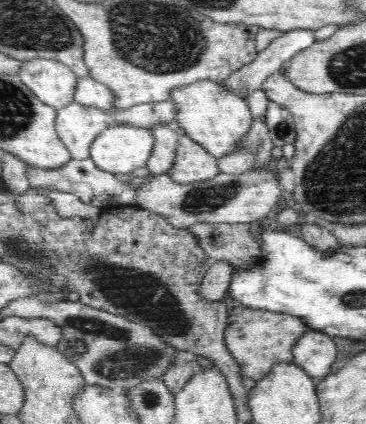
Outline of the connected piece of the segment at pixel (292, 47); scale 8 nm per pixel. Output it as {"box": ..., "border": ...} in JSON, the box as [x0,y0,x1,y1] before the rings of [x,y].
{"box":[220,29,317,92],"border":[[[296,29],[274,39],[264,51],[257,53],[249,65],[238,69],[230,78],[220,83],[227,91],[252,92],[261,89],[262,82],[272,74],[284,69],[294,55],[310,48],[317,40],[312,29]]]}

